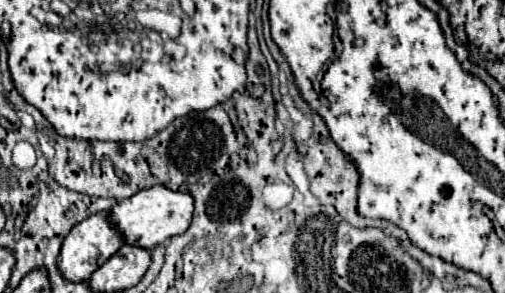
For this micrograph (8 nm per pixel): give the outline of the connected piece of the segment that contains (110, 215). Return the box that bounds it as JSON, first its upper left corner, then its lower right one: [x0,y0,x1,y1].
[107,186,193,250]

